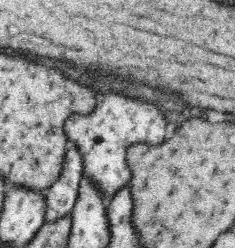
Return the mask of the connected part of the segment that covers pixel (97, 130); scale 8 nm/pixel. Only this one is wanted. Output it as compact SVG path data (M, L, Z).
M108 94L103 98L101 106L95 107L92 113L88 115L77 113L64 122L63 130L68 143L66 152L73 148L80 151L83 177L87 177L95 185L97 193L101 195L101 201L107 205L119 190L128 186L130 174L127 167L127 152L129 148L135 144L161 146L165 136L165 126L167 126L165 116L155 104Z

